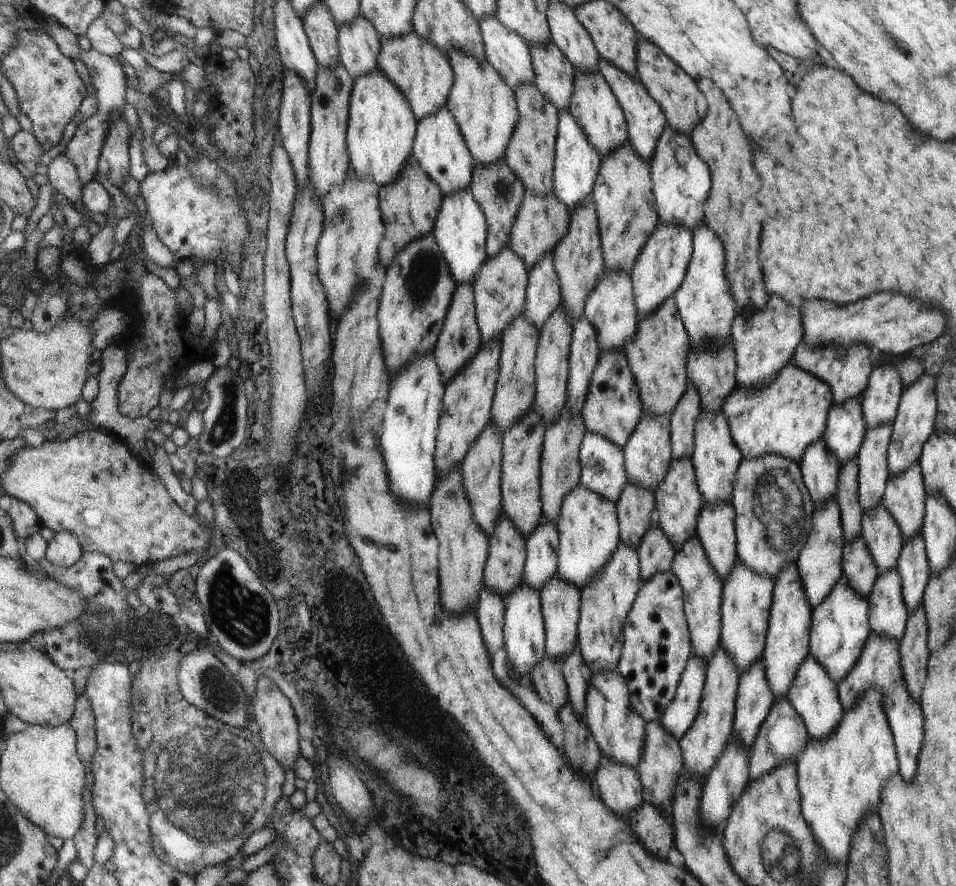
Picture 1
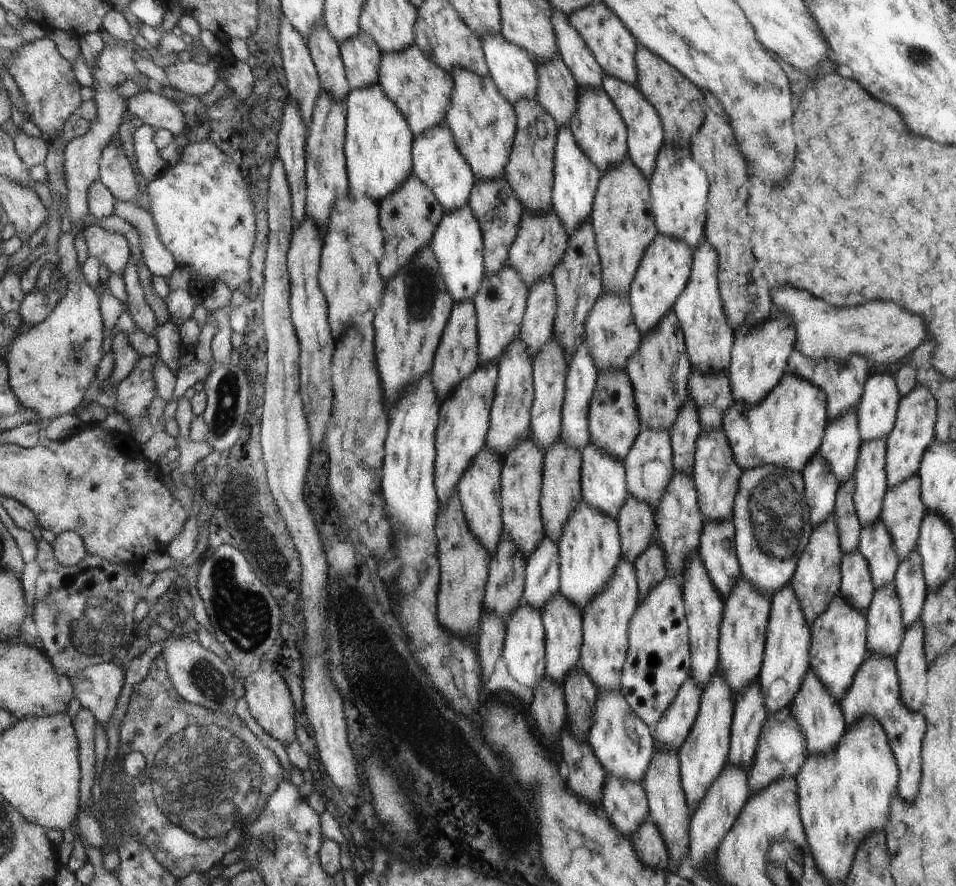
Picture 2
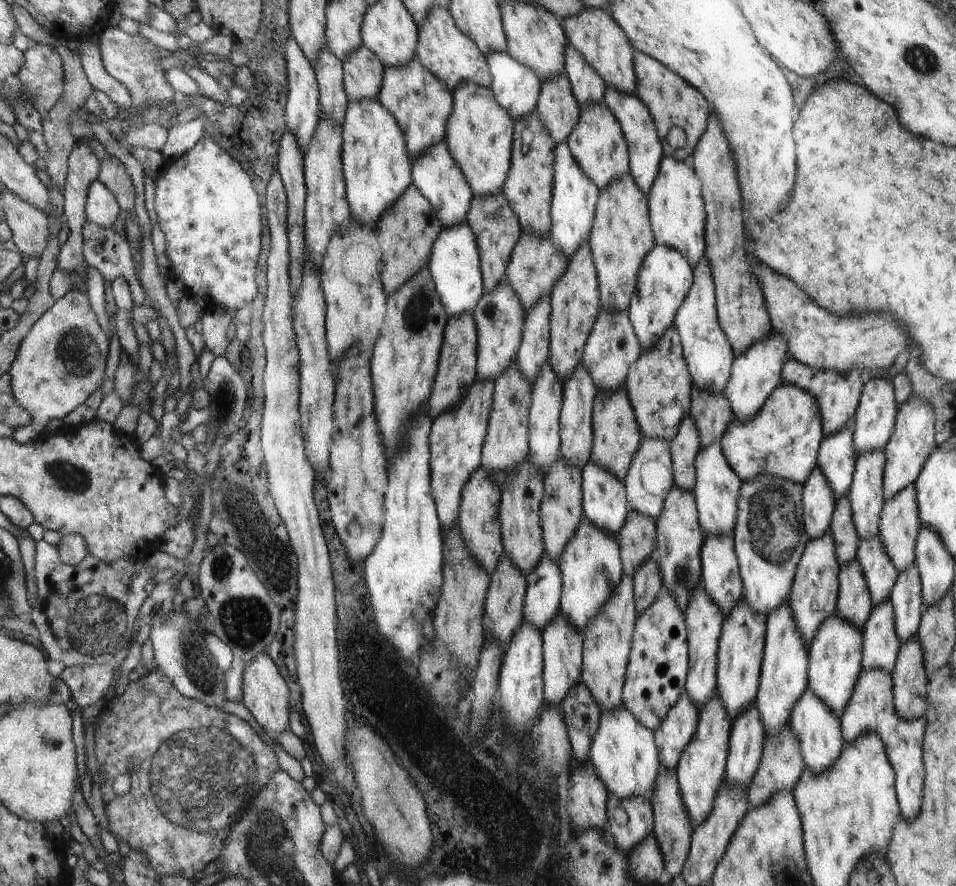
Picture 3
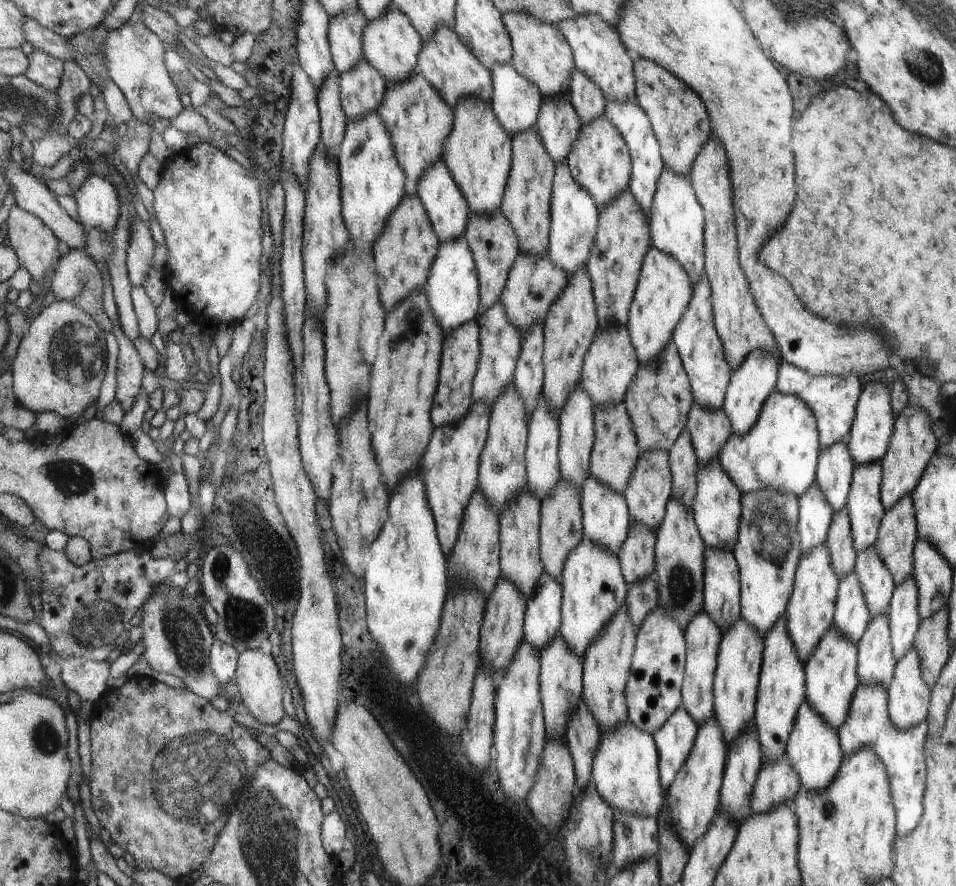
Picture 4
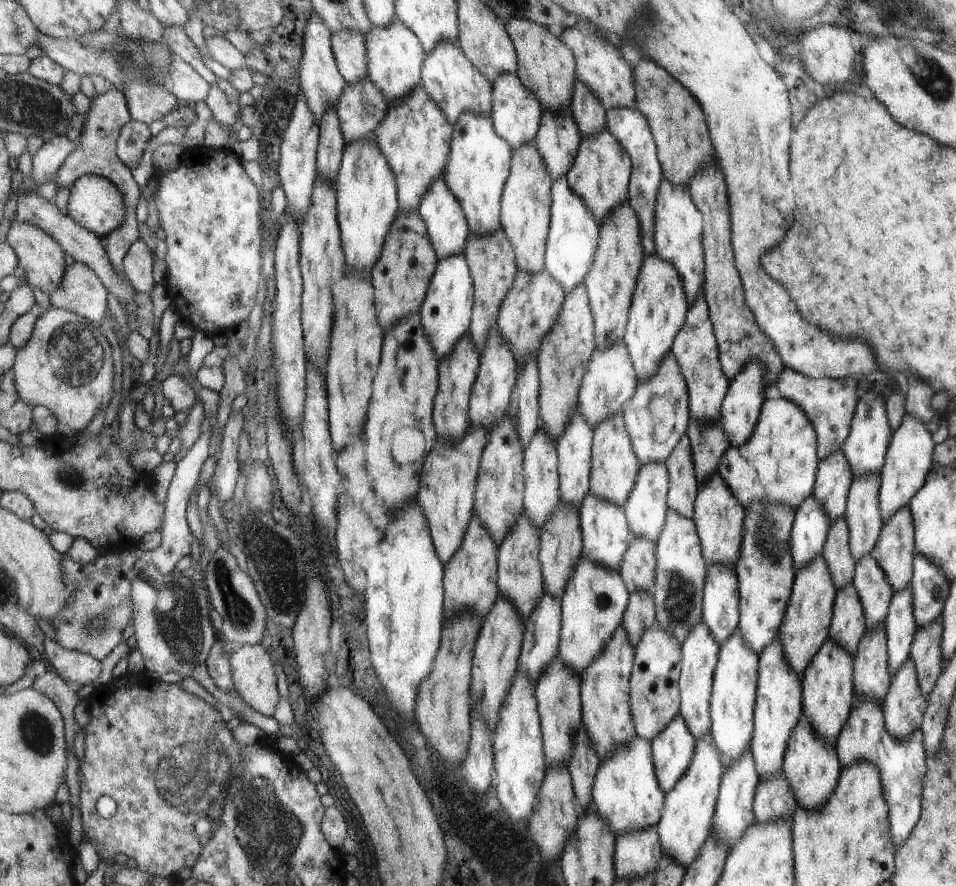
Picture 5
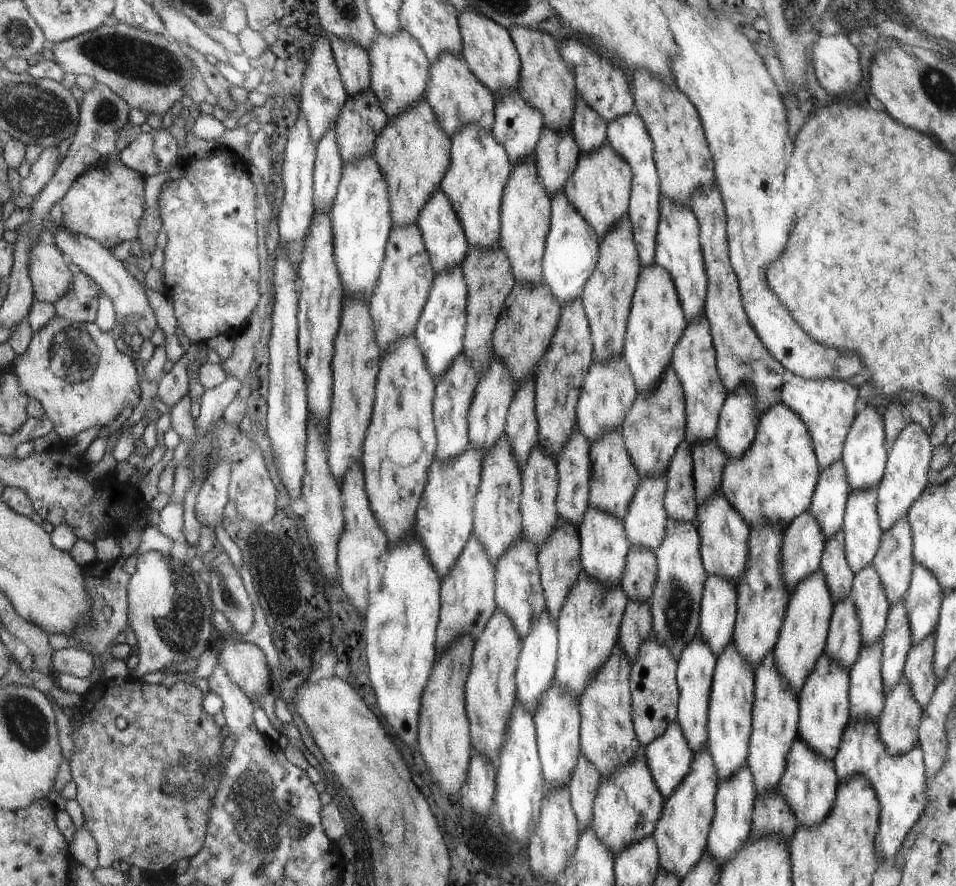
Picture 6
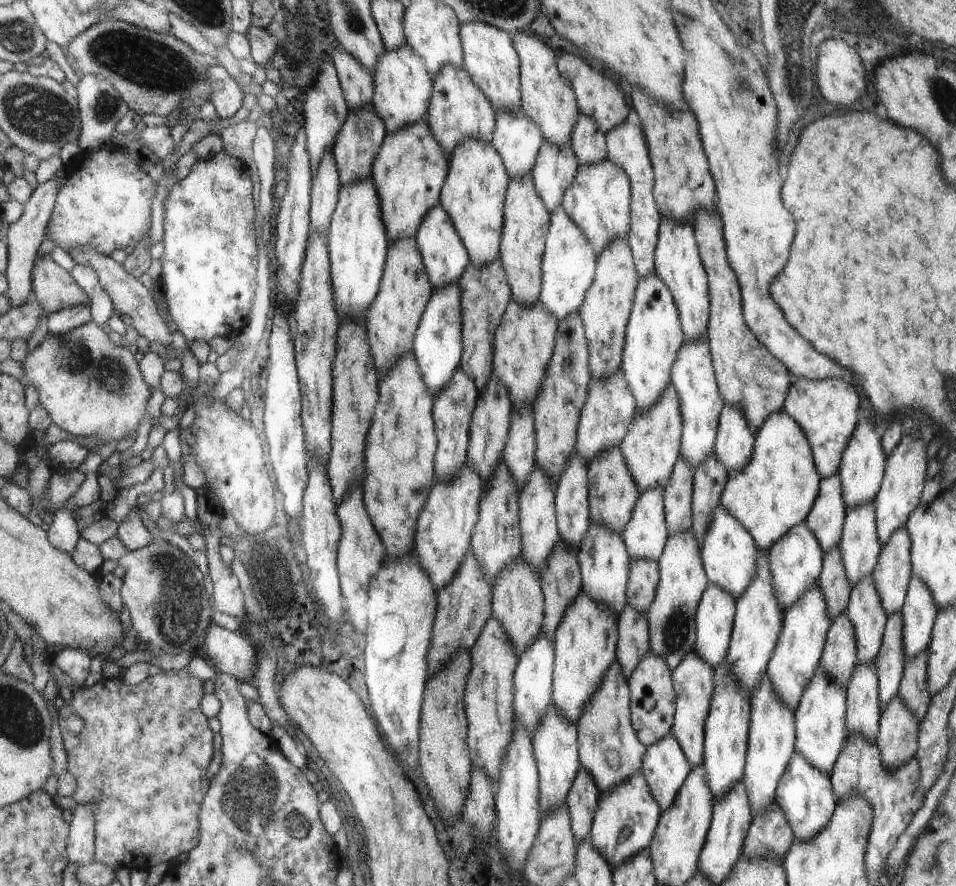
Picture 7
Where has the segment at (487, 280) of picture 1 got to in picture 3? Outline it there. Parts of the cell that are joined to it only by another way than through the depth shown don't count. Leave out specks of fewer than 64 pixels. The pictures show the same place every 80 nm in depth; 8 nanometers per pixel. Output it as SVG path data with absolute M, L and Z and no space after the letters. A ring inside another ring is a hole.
M502 278L500 286L491 291L483 291L473 317L477 328L477 378L476 381L490 379L497 376L514 360L520 346L525 308L517 292Z

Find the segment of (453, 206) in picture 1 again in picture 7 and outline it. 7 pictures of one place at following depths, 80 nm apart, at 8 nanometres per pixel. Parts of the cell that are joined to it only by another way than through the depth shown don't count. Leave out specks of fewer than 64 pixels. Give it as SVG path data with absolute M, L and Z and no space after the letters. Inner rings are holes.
M456 281L451 282L451 285L436 287L436 298L432 298L432 306L428 306L428 314L424 314L424 322L419 323L420 334L416 334L415 359L423 374L424 384L435 398L450 384L462 360L464 345L462 290Z

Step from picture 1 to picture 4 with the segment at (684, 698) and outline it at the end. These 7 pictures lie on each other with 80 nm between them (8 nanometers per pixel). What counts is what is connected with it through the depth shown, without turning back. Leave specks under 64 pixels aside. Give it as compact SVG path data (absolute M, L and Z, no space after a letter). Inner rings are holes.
M681 704L675 710L674 716L654 734L655 745L659 750L659 774L664 790L668 790L674 777L684 766L690 749L694 746L698 729L699 724Z

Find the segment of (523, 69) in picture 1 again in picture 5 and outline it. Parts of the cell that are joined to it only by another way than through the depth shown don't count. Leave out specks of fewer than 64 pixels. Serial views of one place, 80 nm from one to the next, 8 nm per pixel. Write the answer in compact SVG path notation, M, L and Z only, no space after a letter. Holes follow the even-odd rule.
M504 73L494 80L492 91L492 112L491 118L494 120L495 131L507 140L512 147L518 148L526 142L532 142L540 128L540 122L543 116L543 108L534 98L532 92L524 88L522 82L515 73Z

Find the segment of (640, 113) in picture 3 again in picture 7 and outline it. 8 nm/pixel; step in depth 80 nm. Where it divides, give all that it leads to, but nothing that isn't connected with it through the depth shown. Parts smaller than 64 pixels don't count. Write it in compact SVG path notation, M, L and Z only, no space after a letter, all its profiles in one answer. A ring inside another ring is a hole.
M630 120L605 134L607 157L624 169L631 179L631 226L627 236L635 259L635 267L640 277L651 276L655 272L655 248L661 223L661 214L656 204L653 190L655 174L650 162L648 147L642 130Z

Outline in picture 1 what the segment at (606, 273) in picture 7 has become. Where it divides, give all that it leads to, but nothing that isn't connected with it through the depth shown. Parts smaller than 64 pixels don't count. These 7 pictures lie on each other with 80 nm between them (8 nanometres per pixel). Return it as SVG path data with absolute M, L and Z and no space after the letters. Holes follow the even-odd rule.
M630 139L622 148L614 150L604 157L604 166L599 168L600 186L596 186L596 194L591 194L598 214L604 266L606 270L616 269L617 272L626 271L628 274L630 274L638 254L642 252L643 246L652 237L660 222L651 181L651 163L647 159L643 159L629 142Z

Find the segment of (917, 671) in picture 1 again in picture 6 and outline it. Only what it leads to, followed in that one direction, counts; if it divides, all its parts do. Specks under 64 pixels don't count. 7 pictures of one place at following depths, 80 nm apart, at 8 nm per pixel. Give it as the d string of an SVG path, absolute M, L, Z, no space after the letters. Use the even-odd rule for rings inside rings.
M902 679L886 693L885 704L878 723L881 741L894 755L909 752L918 744L918 728L923 709L910 692L910 686Z

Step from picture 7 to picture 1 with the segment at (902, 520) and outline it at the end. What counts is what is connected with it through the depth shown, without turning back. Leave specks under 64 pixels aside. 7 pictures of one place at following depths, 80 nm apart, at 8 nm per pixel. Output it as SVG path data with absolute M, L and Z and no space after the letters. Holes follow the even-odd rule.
M923 373L917 381L904 389L899 414L891 422L891 444L887 448L887 466L890 468L890 477L904 473L914 465L923 452L924 444L935 434L934 416L936 416L937 395L935 382L936 379L932 375Z

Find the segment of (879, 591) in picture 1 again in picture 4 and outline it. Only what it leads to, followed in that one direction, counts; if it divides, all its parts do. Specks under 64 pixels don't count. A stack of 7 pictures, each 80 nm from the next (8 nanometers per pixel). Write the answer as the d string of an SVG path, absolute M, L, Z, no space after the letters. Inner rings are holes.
M888 610L871 617L858 649L860 684L882 685L886 689L897 663L891 645Z

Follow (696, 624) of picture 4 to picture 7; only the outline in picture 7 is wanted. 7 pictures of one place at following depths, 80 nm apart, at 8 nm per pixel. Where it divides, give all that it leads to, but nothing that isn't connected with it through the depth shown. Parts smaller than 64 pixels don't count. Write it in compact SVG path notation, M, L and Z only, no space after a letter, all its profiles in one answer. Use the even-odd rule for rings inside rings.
M692 650L683 658L683 662L672 671L672 676L678 700L675 702L674 729L671 734L678 739L691 766L702 765L705 722L710 714L711 702L716 692L715 678L712 678L712 667Z

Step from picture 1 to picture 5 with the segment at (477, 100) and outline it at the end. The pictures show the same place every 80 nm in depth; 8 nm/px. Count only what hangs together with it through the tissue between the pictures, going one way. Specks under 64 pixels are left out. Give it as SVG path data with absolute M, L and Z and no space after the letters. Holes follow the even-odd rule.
M463 114L460 120L452 125L454 127L454 137L451 139L451 153L446 172L442 180L455 195L469 230L469 236L490 236L496 234L501 229L500 225L500 204L506 180L510 176L511 158L514 150L502 136L495 131L494 120L491 116Z

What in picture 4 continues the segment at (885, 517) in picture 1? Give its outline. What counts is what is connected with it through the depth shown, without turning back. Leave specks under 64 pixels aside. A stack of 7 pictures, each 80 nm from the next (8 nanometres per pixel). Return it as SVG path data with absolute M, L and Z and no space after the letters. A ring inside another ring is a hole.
M875 545L857 552L854 568L860 578L871 616L888 610L887 606L897 584Z

